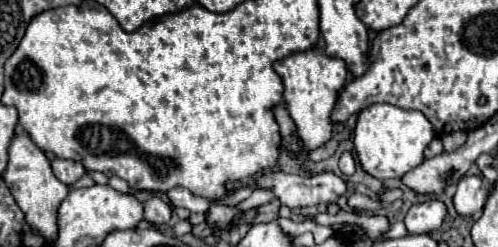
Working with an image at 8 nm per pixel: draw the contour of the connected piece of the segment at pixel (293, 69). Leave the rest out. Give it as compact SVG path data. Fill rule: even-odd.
M313 46L305 52L293 52L291 56L277 60L273 64L275 72L281 76L285 92L283 100L289 104L291 118L297 126L297 134L307 146L307 150L315 150L323 146L333 134L333 122L329 120L331 110L335 106L339 90L347 82L347 64L341 58L331 58L325 54L321 46Z

